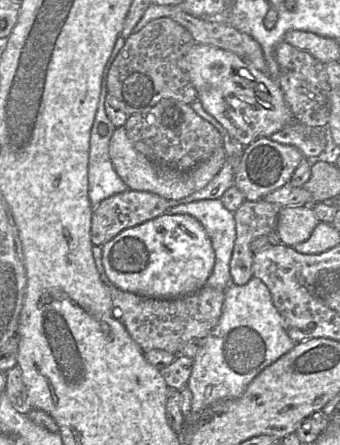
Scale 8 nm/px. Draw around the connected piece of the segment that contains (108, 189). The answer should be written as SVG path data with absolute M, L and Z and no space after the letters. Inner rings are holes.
M98 103L91 128L88 162L88 194L93 209L104 199L129 190L115 171L109 155L109 142L115 129L106 114L105 103ZM102 123L108 126L105 136L98 133Z

